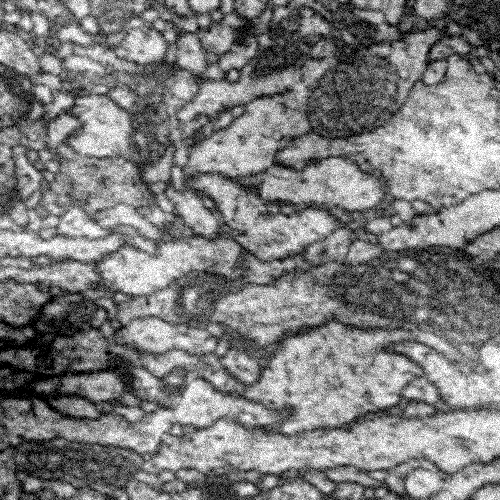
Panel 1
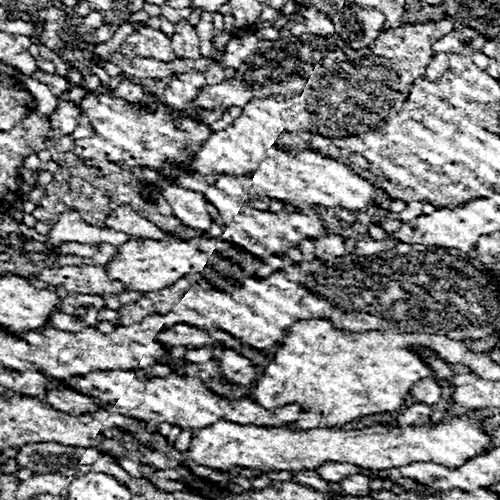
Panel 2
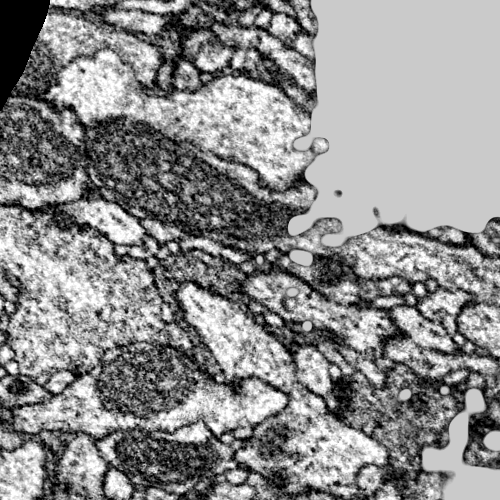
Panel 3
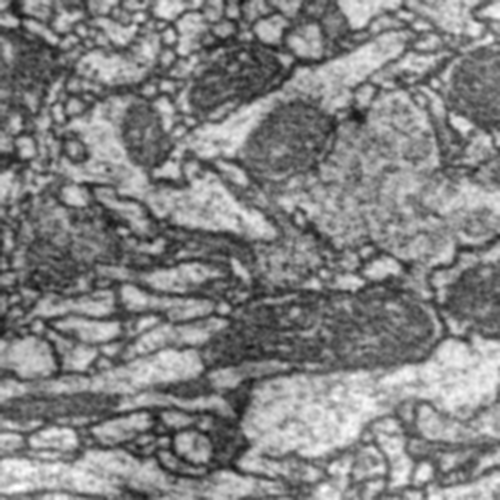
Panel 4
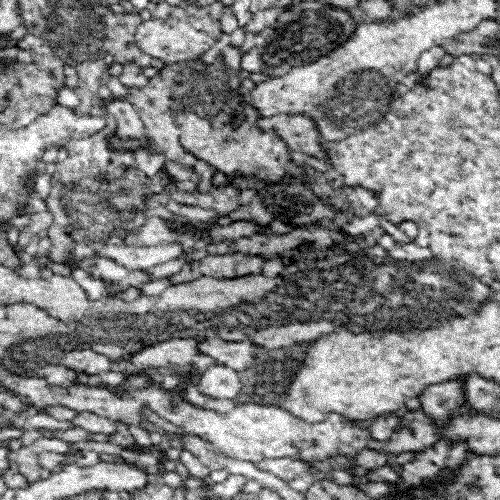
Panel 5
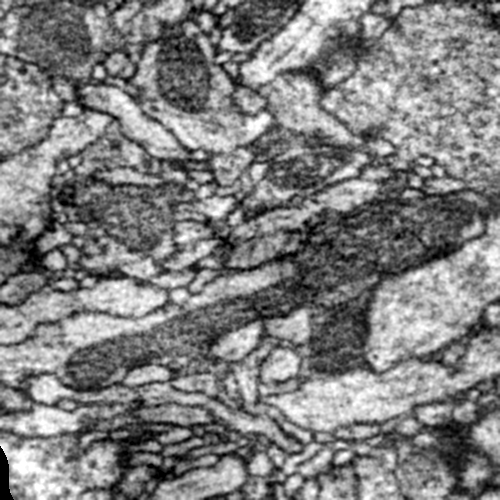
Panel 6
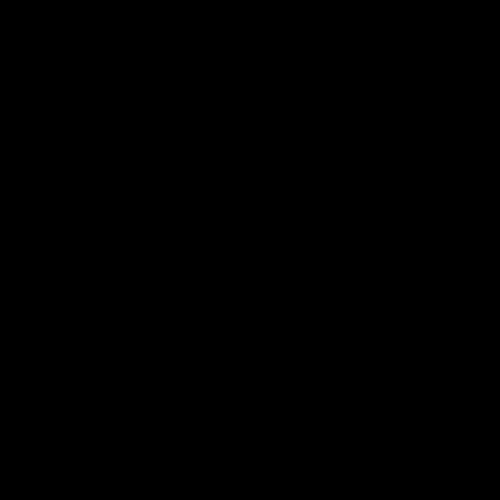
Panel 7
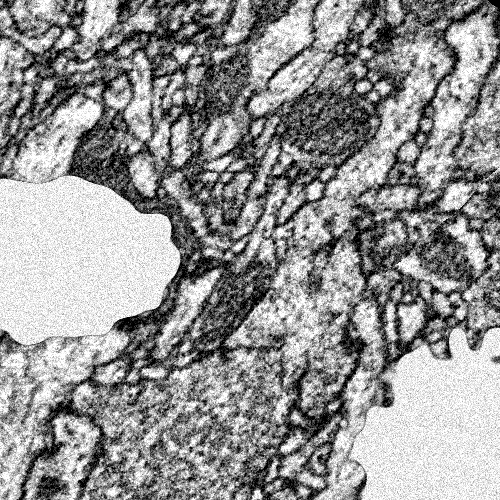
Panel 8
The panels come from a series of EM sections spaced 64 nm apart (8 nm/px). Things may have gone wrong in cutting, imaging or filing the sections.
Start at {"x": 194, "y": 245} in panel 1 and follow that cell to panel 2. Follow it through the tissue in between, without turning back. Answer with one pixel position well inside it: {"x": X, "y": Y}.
{"x": 146, "y": 265}

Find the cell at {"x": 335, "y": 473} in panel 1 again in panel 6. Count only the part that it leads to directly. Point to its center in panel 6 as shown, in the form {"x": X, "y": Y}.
{"x": 353, "y": 433}

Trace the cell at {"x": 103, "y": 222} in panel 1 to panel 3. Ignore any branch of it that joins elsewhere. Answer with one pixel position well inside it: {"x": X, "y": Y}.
{"x": 373, "y": 374}

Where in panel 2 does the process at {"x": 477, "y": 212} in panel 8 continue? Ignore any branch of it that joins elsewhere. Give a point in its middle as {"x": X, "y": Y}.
{"x": 126, "y": 90}

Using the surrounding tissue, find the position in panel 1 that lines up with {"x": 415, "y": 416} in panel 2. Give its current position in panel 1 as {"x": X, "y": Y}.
{"x": 413, "y": 416}

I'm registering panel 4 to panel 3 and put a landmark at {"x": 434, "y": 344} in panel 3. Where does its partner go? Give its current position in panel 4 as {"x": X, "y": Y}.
{"x": 58, "y": 321}

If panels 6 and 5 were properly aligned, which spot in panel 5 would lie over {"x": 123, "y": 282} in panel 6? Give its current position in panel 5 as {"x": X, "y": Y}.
{"x": 78, "y": 284}

